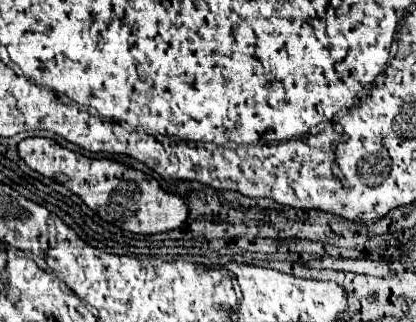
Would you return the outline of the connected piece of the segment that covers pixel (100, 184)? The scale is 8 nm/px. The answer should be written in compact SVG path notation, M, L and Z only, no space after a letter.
M28 137L20 141L18 155L32 171L68 187L90 209L94 209L100 219L114 223L124 231L156 235L180 227L188 217L186 199L182 199L180 195L164 193L154 177L132 167L124 167L112 159L90 159L80 153L68 151L46 137Z

